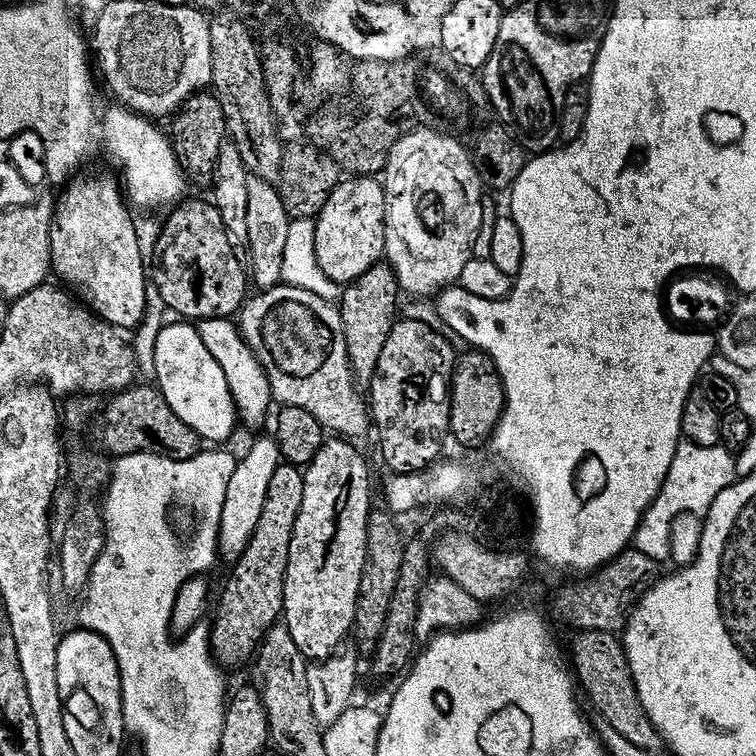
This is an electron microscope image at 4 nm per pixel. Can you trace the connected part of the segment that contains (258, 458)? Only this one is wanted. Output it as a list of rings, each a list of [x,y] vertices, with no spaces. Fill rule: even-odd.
[[[271,435],[254,441],[249,446],[248,453],[237,459],[234,474],[230,474],[230,482],[226,482],[226,498],[220,506],[218,552],[228,562],[235,562],[246,550],[246,542],[250,534],[254,534],[254,526],[258,526],[258,517],[262,515],[262,502],[266,502],[270,477],[281,462],[280,451]]]

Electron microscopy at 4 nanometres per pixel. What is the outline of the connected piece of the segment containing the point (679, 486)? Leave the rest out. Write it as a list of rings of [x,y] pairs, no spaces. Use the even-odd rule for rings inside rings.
[[[681,439],[676,445],[670,470],[662,482],[659,494],[644,511],[644,517],[636,528],[635,548],[642,550],[646,558],[657,562],[667,561],[670,554],[670,526],[674,518],[682,512],[707,513],[716,495],[726,490],[726,486],[730,486],[732,481],[737,479],[735,462],[735,455],[728,453],[720,444],[698,446],[694,442]]]

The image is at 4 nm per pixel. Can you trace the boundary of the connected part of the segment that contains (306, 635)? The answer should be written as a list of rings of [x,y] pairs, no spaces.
[[[344,438],[325,439],[318,454],[314,454],[312,461],[303,469],[302,506],[298,510],[298,518],[294,518],[284,575],[282,622],[290,630],[290,638],[294,638],[294,646],[298,646],[308,662],[327,660],[341,647],[339,644],[343,642],[344,635],[347,637],[352,632],[358,586],[368,557],[368,464],[352,444],[355,443]]]

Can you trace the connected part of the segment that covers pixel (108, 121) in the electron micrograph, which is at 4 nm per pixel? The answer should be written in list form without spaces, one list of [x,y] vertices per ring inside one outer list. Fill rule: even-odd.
[[[123,106],[115,107],[104,116],[104,144],[124,171],[122,184],[126,189],[127,199],[133,205],[141,204],[144,208],[156,208],[159,204],[175,205],[185,195],[186,177],[173,148],[173,141],[165,133],[164,137],[152,125],[155,123],[151,119],[130,112]]]

